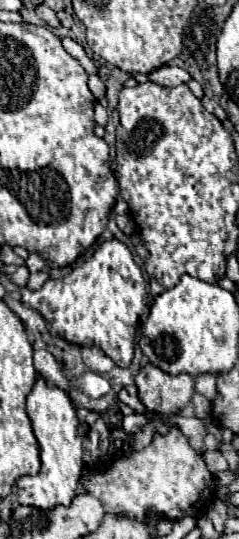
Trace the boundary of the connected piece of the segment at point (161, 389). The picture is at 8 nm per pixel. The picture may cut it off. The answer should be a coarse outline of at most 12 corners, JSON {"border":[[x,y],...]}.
{"border":[[152,364],[136,376],[140,402],[176,414],[194,394],[194,378]]}

